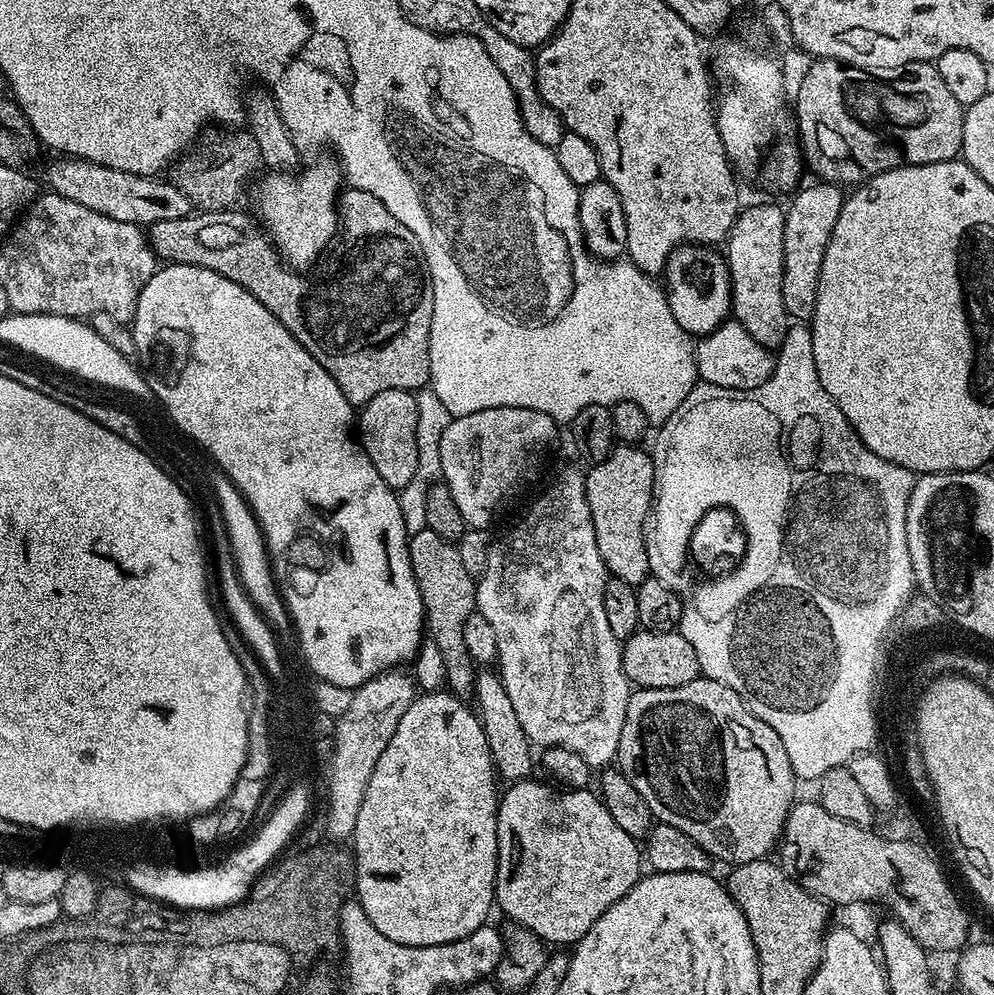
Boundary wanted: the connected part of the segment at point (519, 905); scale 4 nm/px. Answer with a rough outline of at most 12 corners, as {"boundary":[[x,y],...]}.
{"boundary":[[595,791],[498,800],[495,903],[574,946],[642,875]]}

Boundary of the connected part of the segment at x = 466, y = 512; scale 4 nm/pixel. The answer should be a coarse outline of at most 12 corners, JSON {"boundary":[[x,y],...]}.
{"boundary":[[491,408],[441,434],[442,483],[488,528],[556,436],[542,410]]}

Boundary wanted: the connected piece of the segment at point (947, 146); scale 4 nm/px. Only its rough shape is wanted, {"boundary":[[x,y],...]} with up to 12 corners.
{"boundary":[[816,58],[796,88],[867,174],[961,155],[966,108],[935,63]]}

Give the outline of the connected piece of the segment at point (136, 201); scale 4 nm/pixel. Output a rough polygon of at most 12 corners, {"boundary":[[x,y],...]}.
{"boundary":[[61,155],[47,187],[147,226],[193,215],[171,179]]}

